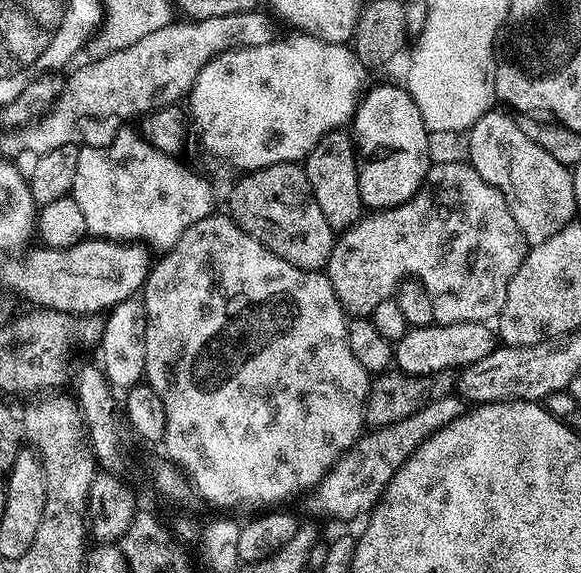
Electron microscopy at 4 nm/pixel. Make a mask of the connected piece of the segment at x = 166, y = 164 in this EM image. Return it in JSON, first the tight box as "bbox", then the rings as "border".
{"bbox":[70,129,216,251],"border":[[[138,129],[118,130],[108,146],[83,146],[77,156],[77,176],[73,176],[70,197],[77,200],[85,216],[88,235],[109,238],[112,242],[128,244],[142,243],[152,251],[172,250],[181,236],[197,220],[209,216],[216,209],[215,194],[211,186],[199,174],[194,174],[187,166],[182,166],[178,157],[153,148],[153,144],[143,137]]]}

